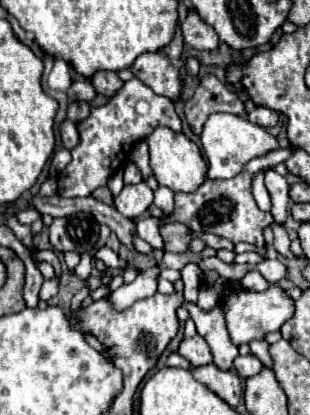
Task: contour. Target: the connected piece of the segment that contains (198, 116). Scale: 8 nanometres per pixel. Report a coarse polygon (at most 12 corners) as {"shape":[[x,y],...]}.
{"shape":[[213,74],[185,102],[195,134],[211,112],[245,114],[245,106]]}

